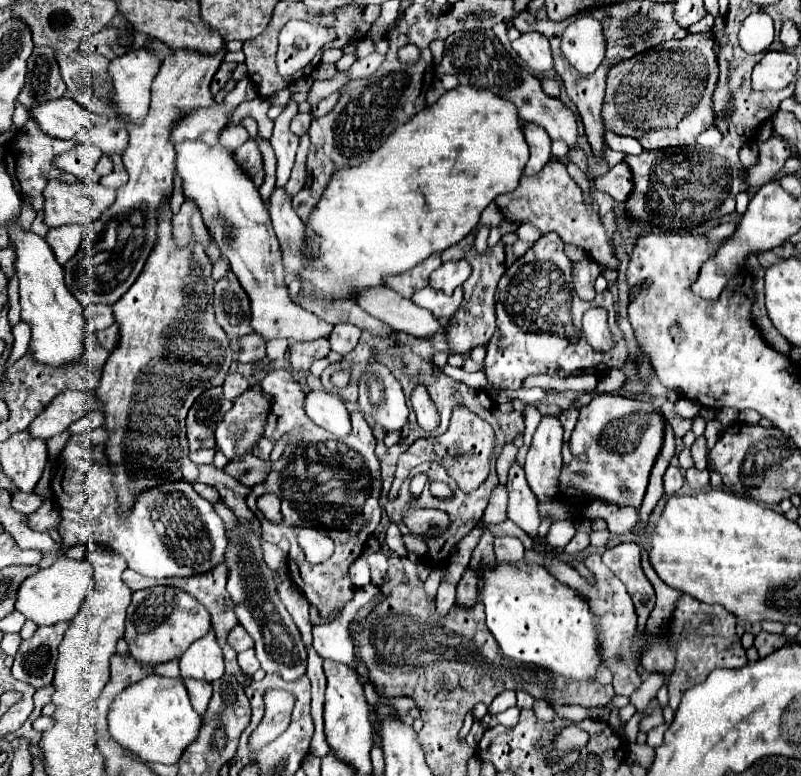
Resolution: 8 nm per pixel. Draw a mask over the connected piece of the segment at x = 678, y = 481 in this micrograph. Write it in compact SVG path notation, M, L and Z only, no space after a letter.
M669 465L663 481L665 481L665 493L669 493L669 495L677 493L683 487L683 473L681 473L681 469L675 467L675 465Z

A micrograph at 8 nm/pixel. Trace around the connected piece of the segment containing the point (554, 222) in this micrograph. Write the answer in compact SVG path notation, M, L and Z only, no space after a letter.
M551 159L537 175L527 177L523 175L519 181L519 187L511 193L503 193L495 199L499 209L509 221L515 223L533 223L539 227L543 233L557 233L563 243L573 243L587 251L591 259L595 259L601 267L617 269L619 259L607 239L603 221L599 217L599 205L589 199L589 203L583 201L583 191L581 187L569 177L565 165L557 159Z

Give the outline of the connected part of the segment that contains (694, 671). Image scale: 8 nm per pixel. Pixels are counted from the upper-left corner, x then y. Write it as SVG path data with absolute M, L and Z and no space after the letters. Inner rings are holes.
M681 595L679 601L675 603L669 621L671 623L667 623L665 639L669 643L675 643L677 665L667 687L669 687L669 707L675 711L679 707L683 693L693 685L703 683L715 667L741 669L747 665L747 655L745 649L741 647L741 639L735 633L735 615L731 615L725 607L705 605L699 603L697 599L691 599L689 595Z

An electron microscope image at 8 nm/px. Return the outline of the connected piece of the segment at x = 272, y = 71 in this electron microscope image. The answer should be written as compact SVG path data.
M281 1L275 7L275 15L269 27L255 39L249 39L243 43L247 75L255 83L259 95L265 99L269 99L275 91L285 89L289 85L289 81L285 81L277 73L275 53L277 53L277 35L291 17L295 17L295 3Z

